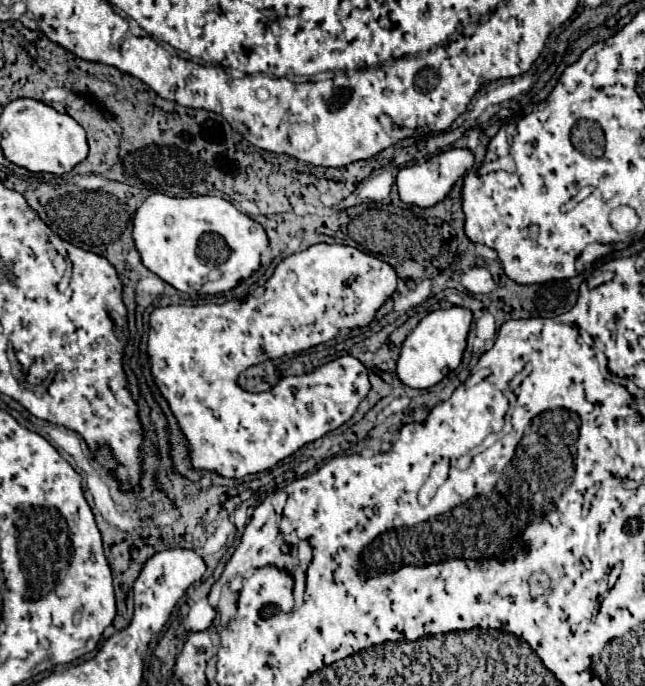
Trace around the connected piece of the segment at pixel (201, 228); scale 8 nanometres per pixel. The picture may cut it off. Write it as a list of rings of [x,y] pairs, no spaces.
[[[151,194],[135,212],[135,218],[133,218],[133,240],[135,240],[135,246],[141,254],[141,262],[145,268],[149,268],[153,274],[157,274],[161,280],[165,280],[167,284],[171,284],[173,288],[185,292],[185,294],[217,294],[217,292],[225,292],[225,290],[231,290],[235,288],[241,280],[249,278],[261,264],[261,252],[267,248],[267,234],[265,230],[261,228],[261,224],[257,224],[255,220],[251,220],[247,214],[239,212],[229,200],[225,198],[219,198],[219,196],[189,196],[189,198],[175,198],[175,196],[165,196],[165,194]]]

